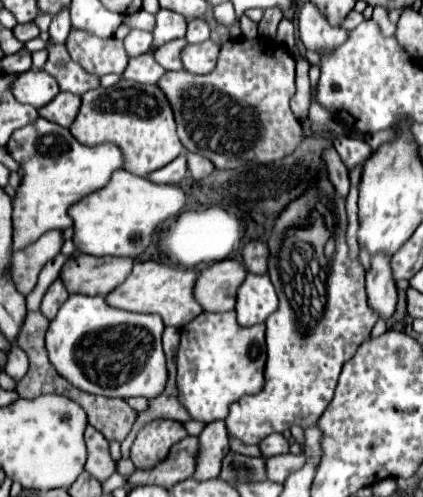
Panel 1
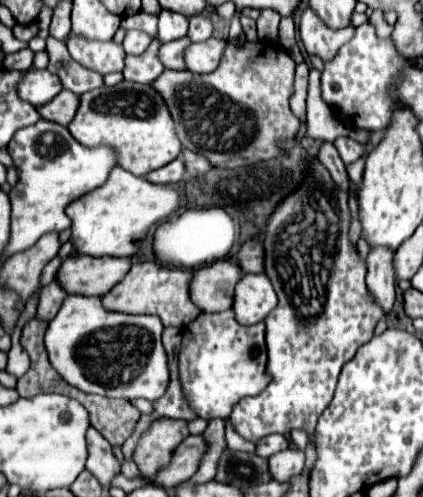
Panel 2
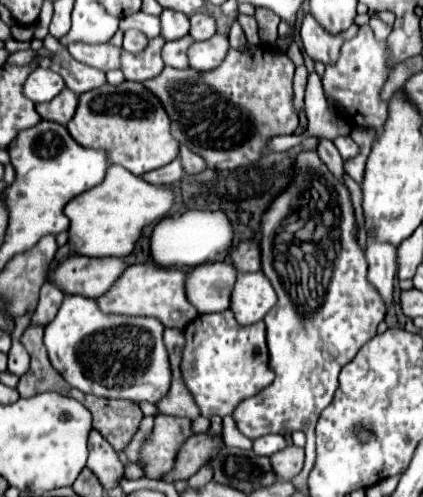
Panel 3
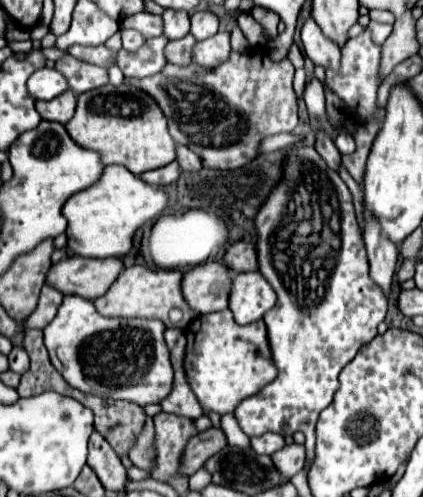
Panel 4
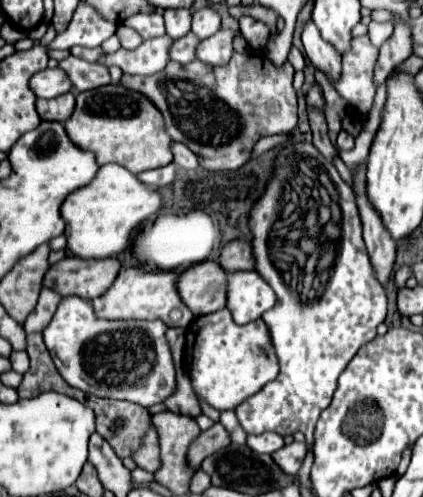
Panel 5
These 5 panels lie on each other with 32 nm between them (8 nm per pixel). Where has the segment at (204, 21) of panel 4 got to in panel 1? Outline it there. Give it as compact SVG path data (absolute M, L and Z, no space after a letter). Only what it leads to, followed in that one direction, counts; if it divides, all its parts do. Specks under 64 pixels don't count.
M202 18L188 22L188 32L186 32L188 44L204 42L204 40L208 40L208 36L210 36L210 26Z

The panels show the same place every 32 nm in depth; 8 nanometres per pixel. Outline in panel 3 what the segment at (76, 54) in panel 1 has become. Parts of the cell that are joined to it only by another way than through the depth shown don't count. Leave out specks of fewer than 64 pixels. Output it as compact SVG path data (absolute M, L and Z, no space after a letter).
M70 44L68 46L70 54L74 60L88 64L92 68L100 68L102 72L108 70L116 70L120 68L120 56L122 56L122 48L112 46L112 44Z

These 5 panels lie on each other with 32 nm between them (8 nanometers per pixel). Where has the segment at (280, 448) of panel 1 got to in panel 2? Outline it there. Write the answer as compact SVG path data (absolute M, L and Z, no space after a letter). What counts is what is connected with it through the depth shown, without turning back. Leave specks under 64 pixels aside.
M270 434L256 444L256 454L260 454L262 458L270 458L272 454L282 452L286 448L288 448L288 440L282 434Z

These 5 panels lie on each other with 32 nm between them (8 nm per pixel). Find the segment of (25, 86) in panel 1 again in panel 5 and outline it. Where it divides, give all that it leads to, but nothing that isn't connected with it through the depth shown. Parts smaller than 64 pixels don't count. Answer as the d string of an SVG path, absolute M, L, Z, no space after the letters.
M44 68L30 80L30 88L36 98L56 98L72 88L68 76L60 68Z

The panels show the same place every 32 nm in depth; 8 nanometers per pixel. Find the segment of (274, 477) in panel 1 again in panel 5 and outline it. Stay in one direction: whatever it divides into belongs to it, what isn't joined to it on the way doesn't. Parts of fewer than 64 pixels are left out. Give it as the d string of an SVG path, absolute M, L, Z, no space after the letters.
M292 442L292 444L284 446L284 448L280 448L276 454L272 454L272 458L276 460L276 464L280 466L280 470L284 474L294 476L294 474L298 474L300 466L302 466L302 462L306 458L306 452L308 450L306 450L304 442Z

